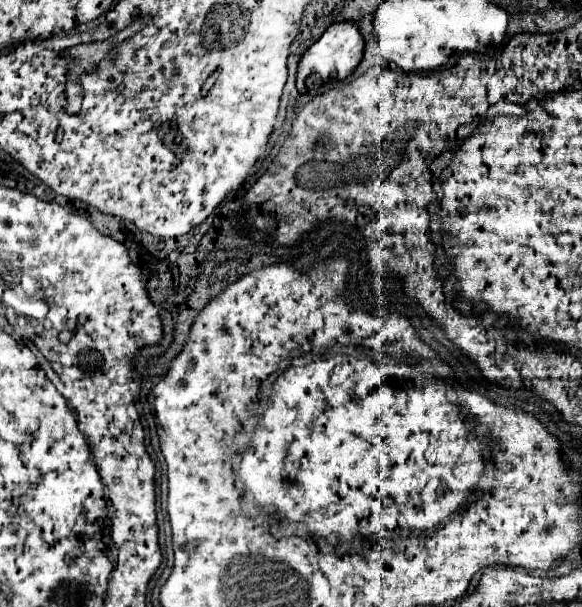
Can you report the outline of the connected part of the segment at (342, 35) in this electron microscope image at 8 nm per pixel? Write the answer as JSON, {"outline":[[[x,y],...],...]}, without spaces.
{"outline":[[[341,21],[337,25],[331,25],[309,49],[307,53],[301,57],[299,61],[299,71],[297,71],[297,89],[299,93],[305,93],[305,79],[313,73],[321,75],[321,79],[327,81],[343,81],[361,61],[363,57],[363,49],[365,49],[365,41],[357,29],[357,25],[353,25],[353,21]]]}

